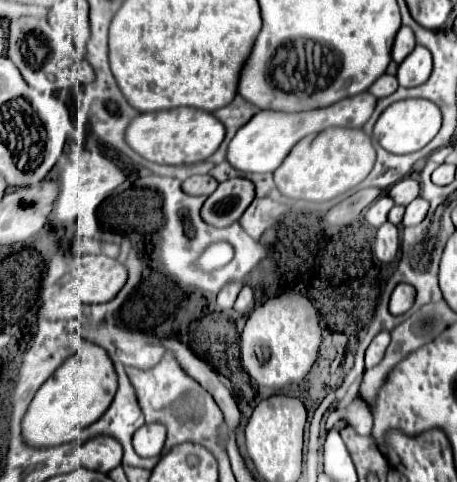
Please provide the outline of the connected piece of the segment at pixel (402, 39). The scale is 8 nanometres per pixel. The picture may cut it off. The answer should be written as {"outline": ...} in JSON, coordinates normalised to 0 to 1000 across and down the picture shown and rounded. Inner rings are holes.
{"outline":[[[877,54],[873,66],[869,66],[869,79],[864,79],[864,91],[860,91],[860,124],[864,124],[869,133],[877,133],[882,120],[904,108],[908,91],[912,91],[912,87],[908,87],[904,62],[899,62],[895,54]]]}

